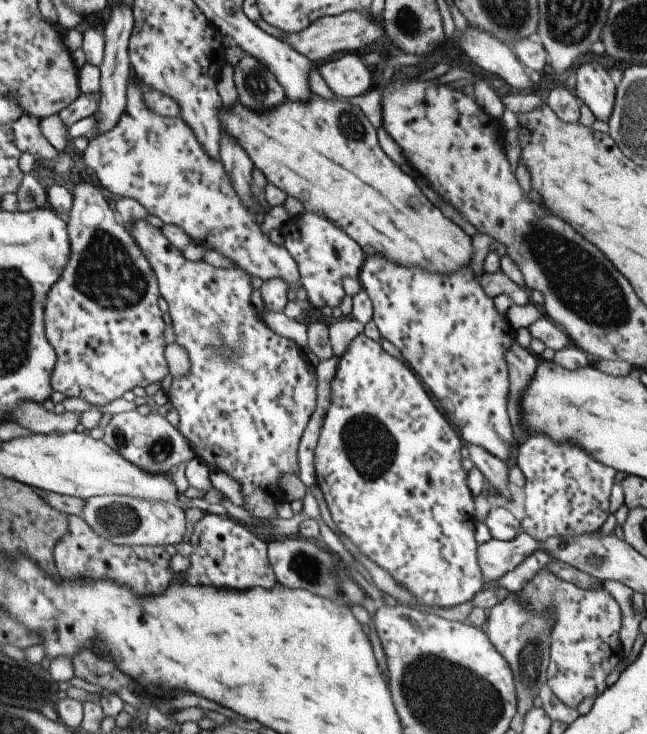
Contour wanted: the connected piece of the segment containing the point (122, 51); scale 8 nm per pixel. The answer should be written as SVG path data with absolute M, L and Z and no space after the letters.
M115 6L111 14L102 22L102 37L104 40L104 51L100 70L100 101L94 117L96 118L96 134L100 135L111 130L119 120L126 102L127 80L131 72L130 62L128 59L128 40L130 32L134 25L134 18L130 6Z

